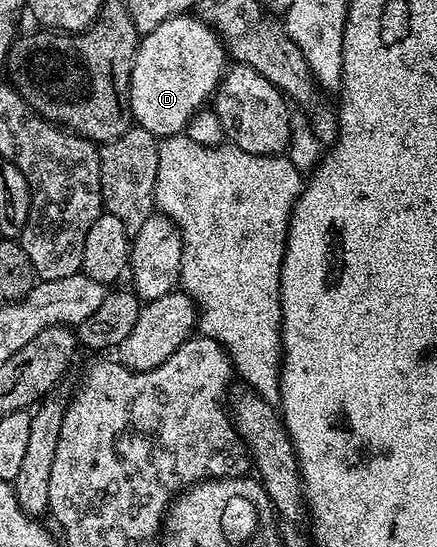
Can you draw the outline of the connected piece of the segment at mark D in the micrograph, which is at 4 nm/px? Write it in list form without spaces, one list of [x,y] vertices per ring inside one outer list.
[[[196,16],[171,18],[158,24],[154,32],[143,35],[140,39],[140,46],[136,50],[128,93],[135,125],[156,135],[160,140],[169,138],[172,134],[187,131],[190,116],[194,116],[194,112],[207,103],[204,102],[207,98],[209,101],[215,95],[216,86],[224,77],[226,69],[224,58],[226,59],[226,51],[219,34]]]

